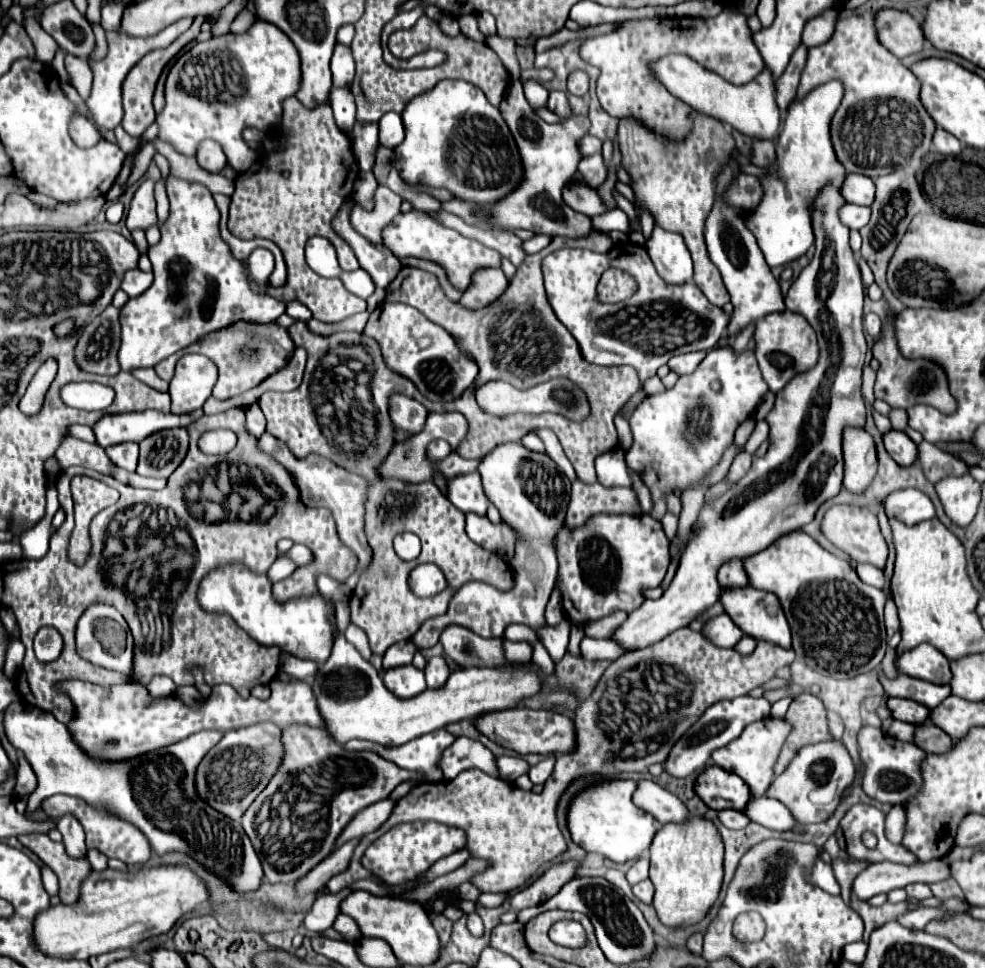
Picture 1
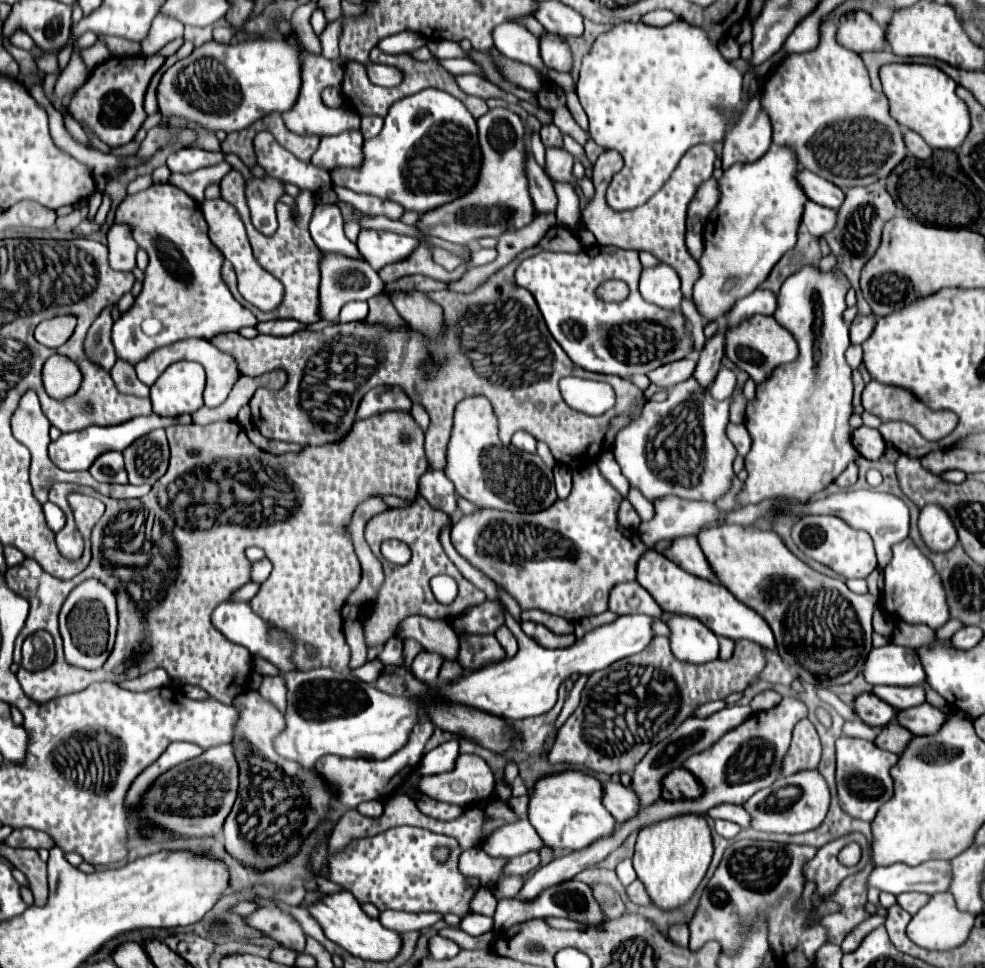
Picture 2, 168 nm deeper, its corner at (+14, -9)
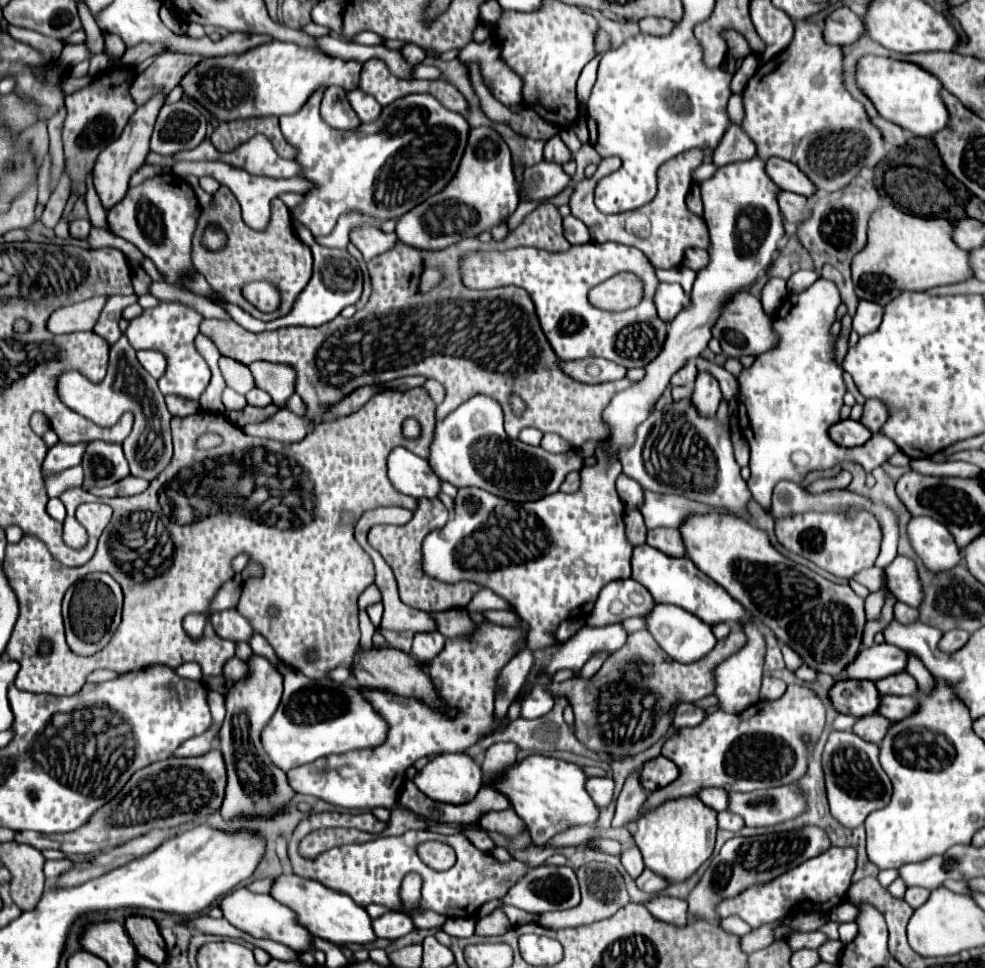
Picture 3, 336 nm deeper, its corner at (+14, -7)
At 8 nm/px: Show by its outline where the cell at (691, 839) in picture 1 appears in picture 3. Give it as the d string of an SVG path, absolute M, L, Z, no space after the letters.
M673 798L657 810L649 810L637 820L635 844L641 848L645 866L667 878L681 882L689 878L713 852L717 832L717 812L709 810L699 798Z

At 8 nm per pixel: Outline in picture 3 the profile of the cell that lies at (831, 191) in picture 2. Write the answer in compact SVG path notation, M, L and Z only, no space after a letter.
M767 158L765 172L781 190L789 190L803 196L815 194L815 188L809 178L793 162L787 162L783 158Z

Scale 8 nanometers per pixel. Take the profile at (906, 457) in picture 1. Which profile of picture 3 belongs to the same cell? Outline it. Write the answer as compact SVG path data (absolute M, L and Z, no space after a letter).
M847 418L847 420L835 422L829 428L829 438L833 438L833 442L843 448L857 448L871 438L871 432L861 422Z

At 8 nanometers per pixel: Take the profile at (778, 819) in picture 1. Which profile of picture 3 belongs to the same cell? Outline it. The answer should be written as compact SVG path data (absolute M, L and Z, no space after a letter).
M701 790L699 798L703 804L711 806L717 812L727 810L727 792L725 790Z

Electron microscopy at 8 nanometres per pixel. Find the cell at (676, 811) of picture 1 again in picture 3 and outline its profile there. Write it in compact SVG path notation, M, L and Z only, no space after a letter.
M595 776L595 778L587 778L585 788L589 790L589 796L593 798L593 802L601 808L607 806L613 798L613 780L605 778L605 776Z

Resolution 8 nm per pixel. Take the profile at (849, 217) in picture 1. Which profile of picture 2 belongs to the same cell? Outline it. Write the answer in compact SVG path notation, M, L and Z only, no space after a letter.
M807 202L801 224L809 234L825 236L825 232L831 232L837 224L837 210L829 210L815 202Z

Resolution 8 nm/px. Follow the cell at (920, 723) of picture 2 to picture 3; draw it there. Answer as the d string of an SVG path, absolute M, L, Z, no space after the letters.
M883 694L879 714L889 718L891 722L897 722L897 720L903 720L905 716L913 714L915 708L917 708L915 698L897 698L893 694Z

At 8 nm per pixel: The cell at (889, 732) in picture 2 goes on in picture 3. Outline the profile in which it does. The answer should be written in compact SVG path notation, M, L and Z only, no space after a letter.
M871 714L871 716L865 716L865 718L857 718L855 726L853 726L853 732L857 736L861 736L863 740L867 742L875 742L879 744L885 736L885 730L891 726L891 722L887 718L883 718L881 714Z

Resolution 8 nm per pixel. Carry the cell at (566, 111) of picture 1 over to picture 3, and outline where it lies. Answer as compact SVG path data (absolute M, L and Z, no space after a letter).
M555 136L555 138L551 138L551 140L545 142L545 160L557 162L557 164L565 164L565 162L573 160L573 154L563 144L563 140L559 136Z

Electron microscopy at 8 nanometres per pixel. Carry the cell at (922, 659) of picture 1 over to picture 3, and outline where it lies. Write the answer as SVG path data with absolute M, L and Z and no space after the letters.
M887 642L873 644L871 648L863 648L857 658L845 668L849 678L857 680L879 680L897 672L903 672L907 664L907 652L897 650Z

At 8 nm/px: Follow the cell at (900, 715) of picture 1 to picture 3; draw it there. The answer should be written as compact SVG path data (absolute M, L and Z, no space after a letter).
M839 680L829 690L829 700L839 714L851 714L855 718L877 712L879 692L873 682Z

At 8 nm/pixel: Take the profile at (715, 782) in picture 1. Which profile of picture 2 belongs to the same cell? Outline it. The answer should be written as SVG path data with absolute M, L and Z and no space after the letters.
M677 768L665 776L661 796L665 800L695 800L703 796L703 792L705 792L703 786L697 782L697 778L689 770Z

